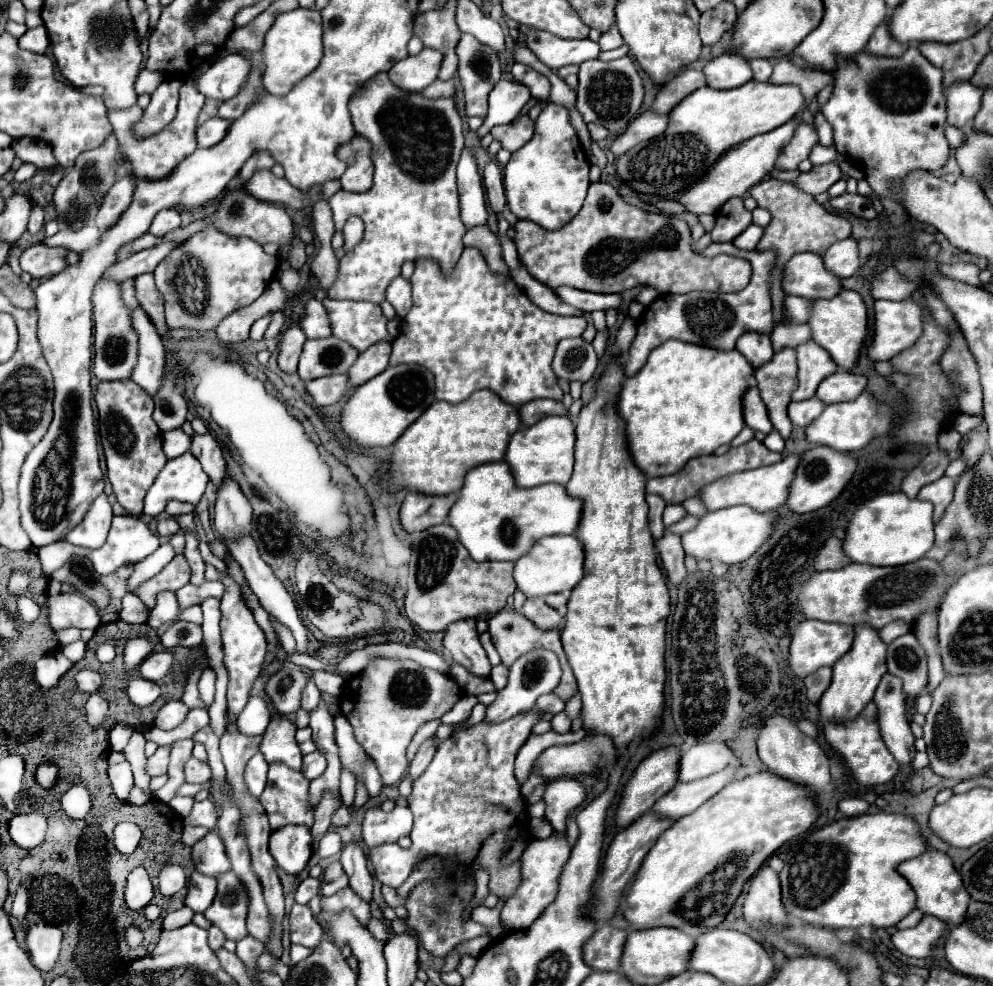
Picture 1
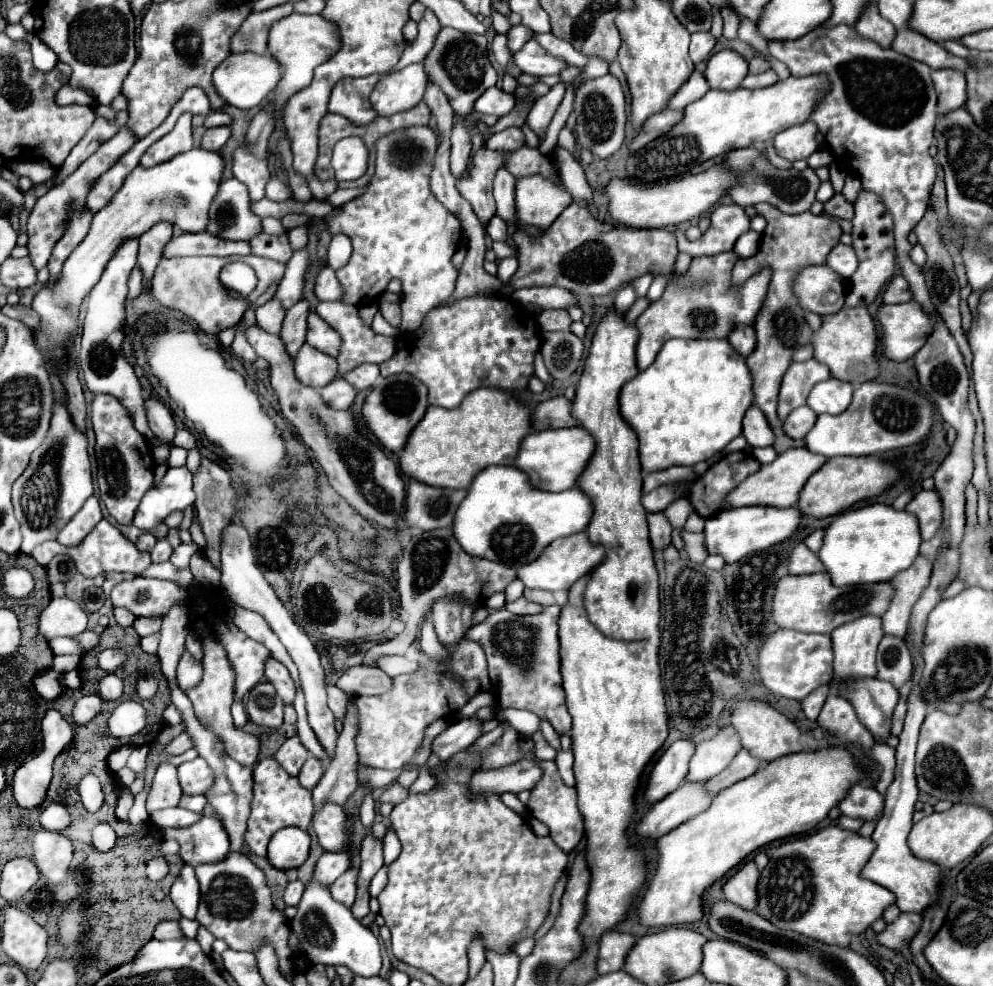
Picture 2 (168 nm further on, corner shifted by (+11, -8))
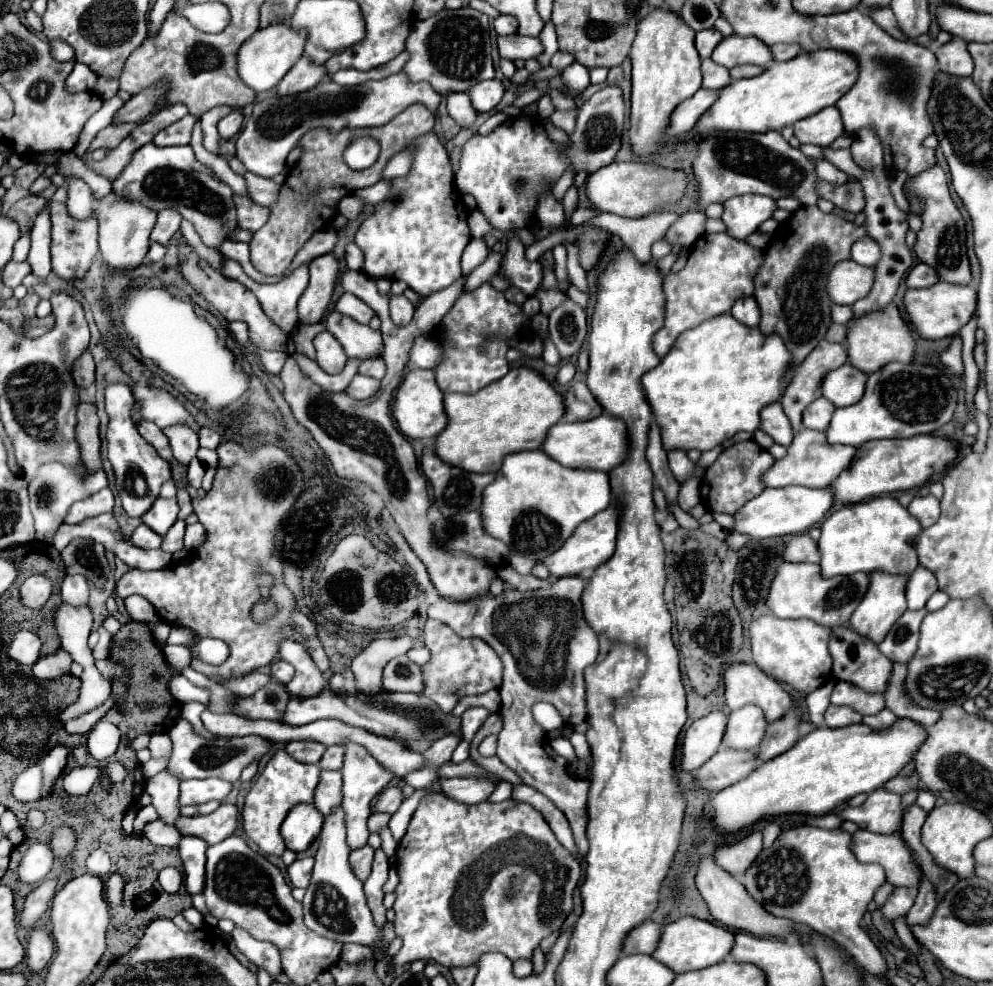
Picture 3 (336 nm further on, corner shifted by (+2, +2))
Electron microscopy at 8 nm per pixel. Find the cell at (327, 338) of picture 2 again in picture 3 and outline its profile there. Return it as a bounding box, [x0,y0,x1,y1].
[326,312,384,360]

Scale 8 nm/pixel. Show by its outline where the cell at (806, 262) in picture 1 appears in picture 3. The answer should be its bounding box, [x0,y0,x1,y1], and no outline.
[828,260,874,306]

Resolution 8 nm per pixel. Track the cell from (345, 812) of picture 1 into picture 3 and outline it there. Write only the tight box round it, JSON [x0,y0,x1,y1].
[314,770,342,816]

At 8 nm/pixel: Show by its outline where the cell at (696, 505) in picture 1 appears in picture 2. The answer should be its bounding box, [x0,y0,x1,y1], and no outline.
[684,512,705,532]

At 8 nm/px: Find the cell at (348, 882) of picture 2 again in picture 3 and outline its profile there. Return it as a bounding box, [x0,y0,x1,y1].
[350,844,374,880]

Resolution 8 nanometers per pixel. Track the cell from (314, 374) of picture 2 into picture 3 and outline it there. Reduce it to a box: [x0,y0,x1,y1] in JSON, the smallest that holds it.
[314,332,346,374]

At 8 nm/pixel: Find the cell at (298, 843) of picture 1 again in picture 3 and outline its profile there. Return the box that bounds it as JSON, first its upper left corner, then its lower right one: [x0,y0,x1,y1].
[282,806,324,852]

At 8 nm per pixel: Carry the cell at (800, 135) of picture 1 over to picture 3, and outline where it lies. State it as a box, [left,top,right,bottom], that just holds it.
[794,106,844,146]

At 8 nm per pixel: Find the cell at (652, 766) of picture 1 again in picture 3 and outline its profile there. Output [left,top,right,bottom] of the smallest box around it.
[682,710,726,772]

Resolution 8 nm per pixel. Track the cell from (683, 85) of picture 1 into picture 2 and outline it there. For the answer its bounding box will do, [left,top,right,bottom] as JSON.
[667,70,709,110]

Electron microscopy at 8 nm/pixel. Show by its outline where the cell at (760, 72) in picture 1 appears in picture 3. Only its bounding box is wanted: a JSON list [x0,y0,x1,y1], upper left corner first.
[772,42,802,62]

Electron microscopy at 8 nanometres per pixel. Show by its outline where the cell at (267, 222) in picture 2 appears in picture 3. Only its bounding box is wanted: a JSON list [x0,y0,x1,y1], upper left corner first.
[234,196,270,234]

